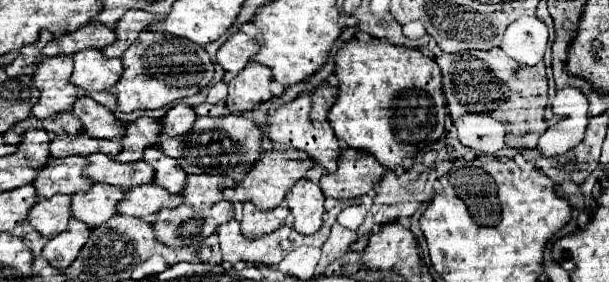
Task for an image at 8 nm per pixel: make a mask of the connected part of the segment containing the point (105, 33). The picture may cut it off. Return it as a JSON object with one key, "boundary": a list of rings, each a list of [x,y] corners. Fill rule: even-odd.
{"boundary":[[[94,22],[86,24],[84,28],[80,28],[78,32],[72,32],[72,54],[84,48],[102,48],[110,42],[114,42],[116,36],[110,28],[106,26],[96,26]]]}

